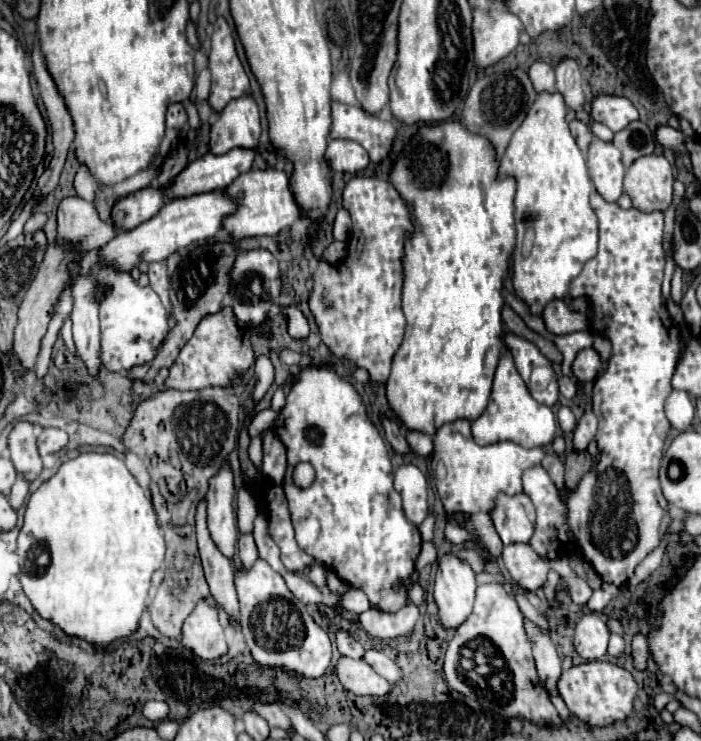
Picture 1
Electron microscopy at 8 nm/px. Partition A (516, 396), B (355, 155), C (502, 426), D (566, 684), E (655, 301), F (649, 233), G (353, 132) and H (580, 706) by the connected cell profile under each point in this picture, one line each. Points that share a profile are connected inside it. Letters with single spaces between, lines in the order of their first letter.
A C
B
D H
E F
G

